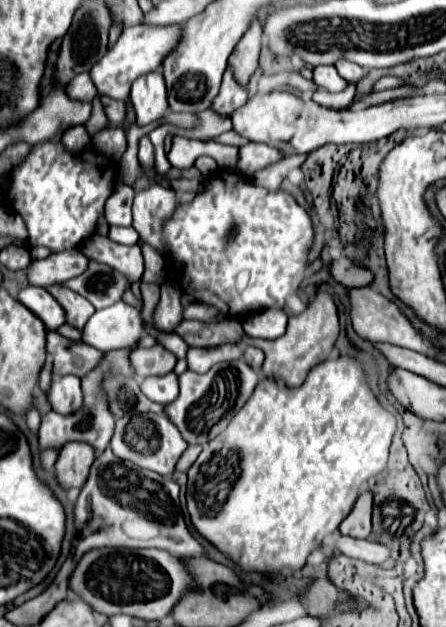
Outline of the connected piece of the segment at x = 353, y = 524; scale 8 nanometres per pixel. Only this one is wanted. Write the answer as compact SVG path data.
M366 490L358 496L352 512L342 520L340 532L352 538L368 538L372 532L372 494Z

